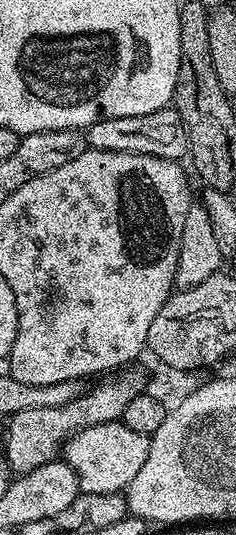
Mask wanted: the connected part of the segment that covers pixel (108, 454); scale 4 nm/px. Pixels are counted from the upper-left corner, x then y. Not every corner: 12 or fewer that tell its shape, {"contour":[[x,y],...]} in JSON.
{"contour":[[113,420],[74,433],[64,459],[79,493],[136,478],[149,436]]}

